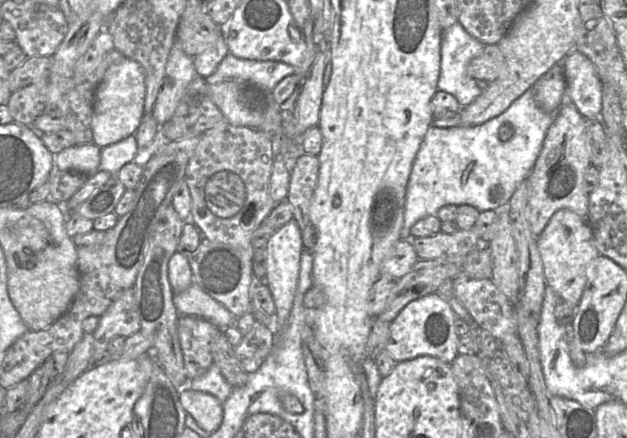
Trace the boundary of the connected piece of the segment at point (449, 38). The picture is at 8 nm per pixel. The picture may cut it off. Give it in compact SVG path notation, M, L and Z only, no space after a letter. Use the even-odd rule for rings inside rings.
M458 21L443 32L437 90L453 95L461 107L471 104L482 93L477 80L469 76L467 67L472 59L483 52L485 46L487 45L472 37Z

